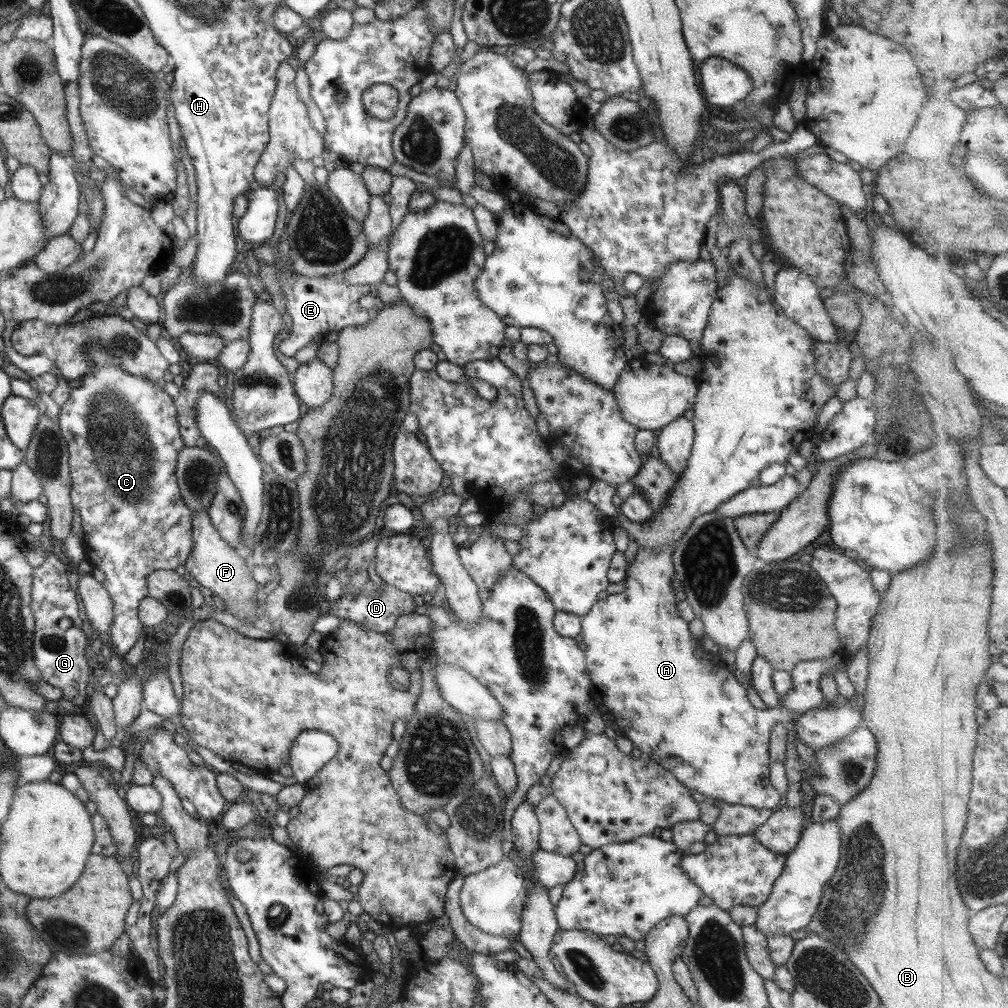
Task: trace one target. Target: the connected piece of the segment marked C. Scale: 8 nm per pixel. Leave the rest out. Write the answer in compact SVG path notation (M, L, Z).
M91 344L85 346L86 364L88 371L80 378L81 384L77 388L71 389L69 400L59 407L57 414L58 427L67 445L68 450L68 469L70 472L70 503L72 510L80 514L81 528L83 531L83 546L86 560L91 566L103 573L104 579L102 586L109 594L113 604L113 624L107 636L108 645L114 648L113 653L119 658L133 647L137 638L142 632L142 625L138 620L138 606L143 598L147 597L147 575L154 570L175 570L177 566L184 565L186 558L191 552L191 521L192 510L182 501L178 484L176 483L175 469L177 464L177 453L184 447L181 435L179 434L179 423L176 415L176 408L173 400L165 393L162 382L151 382L149 379L136 377L127 374L111 355L105 351L94 347Z

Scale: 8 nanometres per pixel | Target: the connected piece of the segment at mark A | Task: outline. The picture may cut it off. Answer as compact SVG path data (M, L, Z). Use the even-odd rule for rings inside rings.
M664 544L654 548L640 548L637 550L629 569L624 578L624 591L620 594L609 594L605 600L596 601L591 609L581 617L580 635L585 645L585 669L590 678L590 691L588 695L594 703L596 712L599 715L608 718L629 742L640 750L642 756L655 761L659 766L668 770L679 784L682 784L688 790L697 790L707 799L714 799L726 802L727 804L740 804L741 806L750 806L751 808L766 808L775 810L783 804L783 798L779 796L775 788L769 783L769 769L767 764L770 762L767 753L769 733L773 725L785 724L790 720L796 720L799 716L794 710L786 709L783 706L775 706L769 709L755 709L747 700L745 688L733 677L716 654L704 652L699 646L700 638L696 638L689 633L688 623L678 618L676 610L675 596L671 588L670 576L674 575L672 562L670 561L671 551L674 544Z

